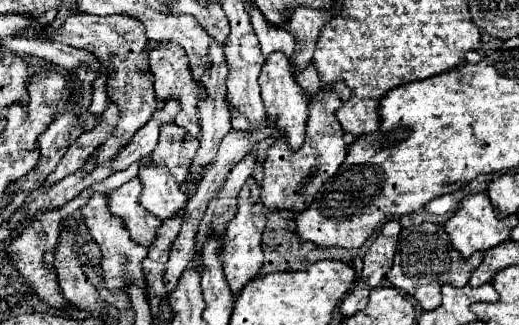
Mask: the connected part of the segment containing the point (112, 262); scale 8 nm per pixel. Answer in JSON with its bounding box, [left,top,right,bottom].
[79,193,147,291]

